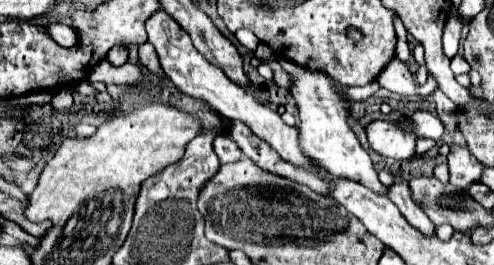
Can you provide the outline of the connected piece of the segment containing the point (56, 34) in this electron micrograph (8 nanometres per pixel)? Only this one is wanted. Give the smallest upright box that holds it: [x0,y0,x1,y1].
[46,22,78,48]

